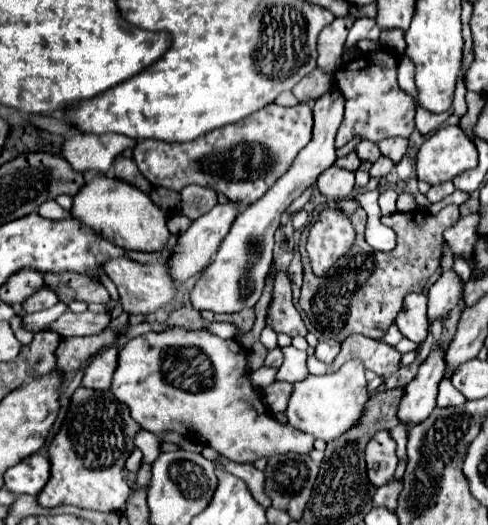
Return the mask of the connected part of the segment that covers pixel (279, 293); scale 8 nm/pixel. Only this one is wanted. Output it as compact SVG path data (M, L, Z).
M279 271L275 275L275 293L273 293L273 301L267 311L265 325L271 327L275 333L285 333L289 337L307 335L307 327L301 319L301 313L293 305L291 281L287 273Z

